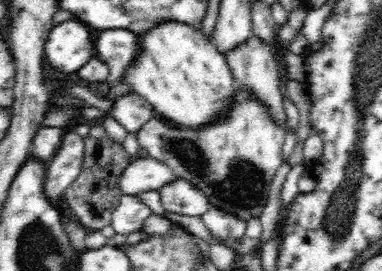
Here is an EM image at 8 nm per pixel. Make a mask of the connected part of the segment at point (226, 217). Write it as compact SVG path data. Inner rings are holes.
M212 206L201 216L212 236L220 239L240 239L247 229L246 219Z

